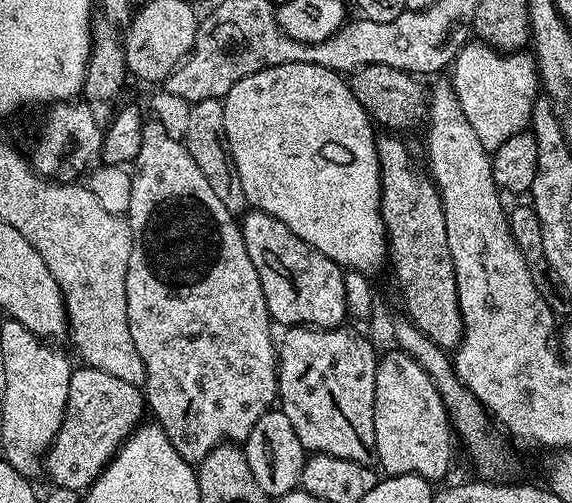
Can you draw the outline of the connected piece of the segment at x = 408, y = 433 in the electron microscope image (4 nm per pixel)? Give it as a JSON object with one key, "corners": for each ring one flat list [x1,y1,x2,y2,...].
{"corners":[[391,350,379,357,376,365,376,389,374,390,374,434,376,435,376,459,379,467,385,468,388,476,421,476,423,480,429,482,437,482,448,472,448,467,452,464,452,440,454,444,454,432,450,427,448,411,444,409,442,398,438,394,438,390,434,386,434,382,430,382,430,374,426,374,426,370,422,370,422,366,418,366,418,362,414,362,414,358,410,358,410,354,399,350]]}

